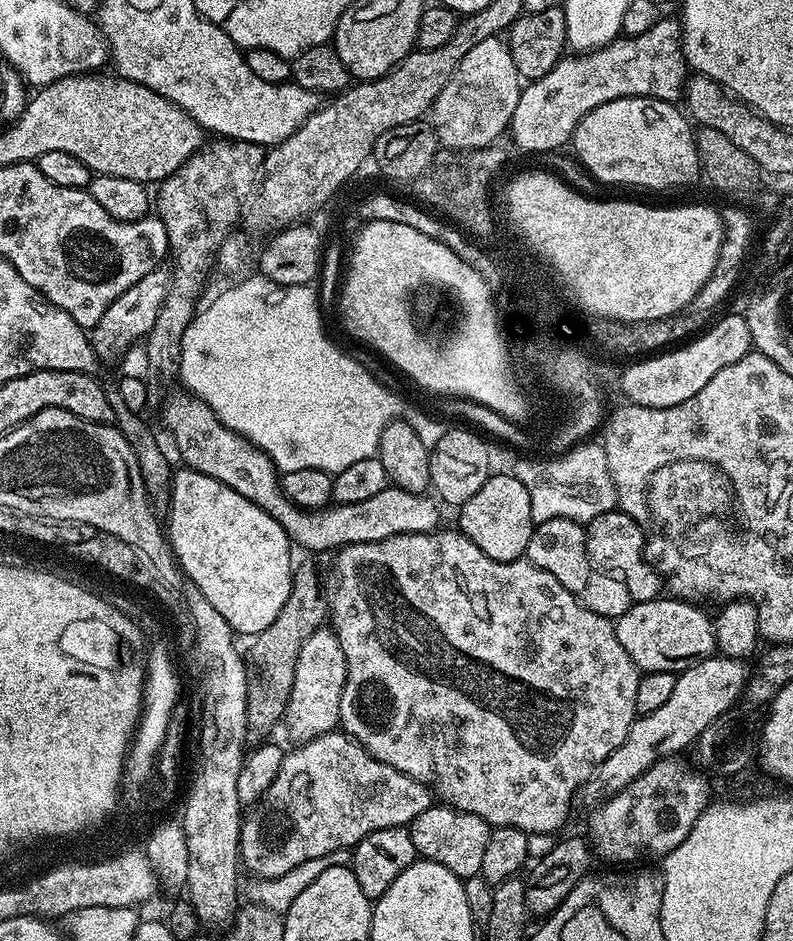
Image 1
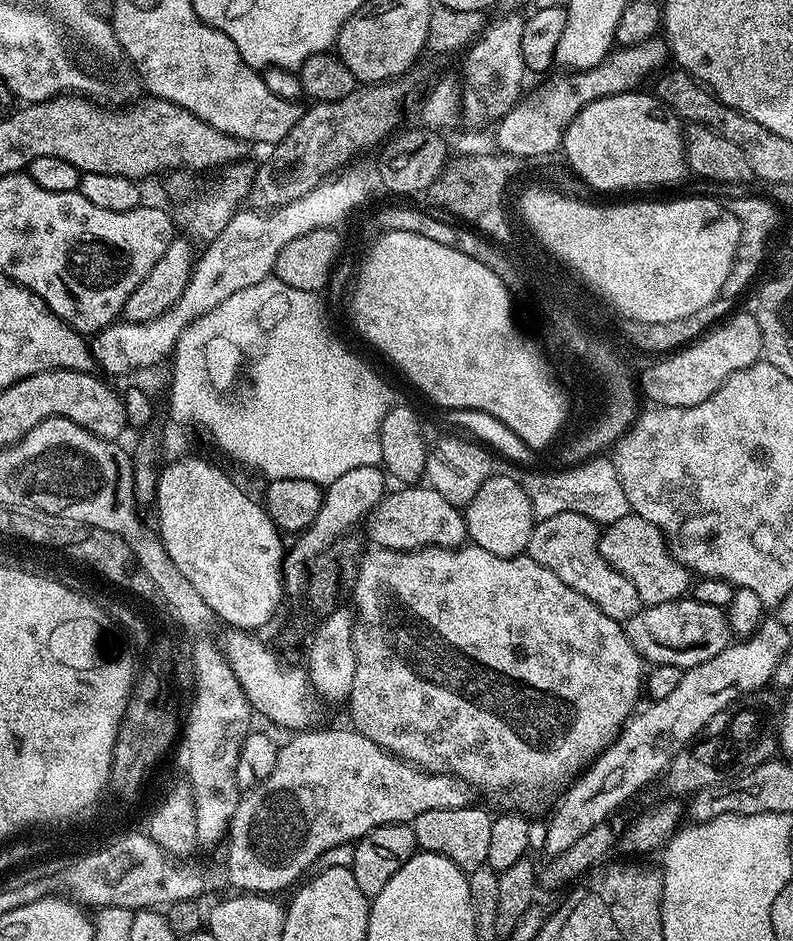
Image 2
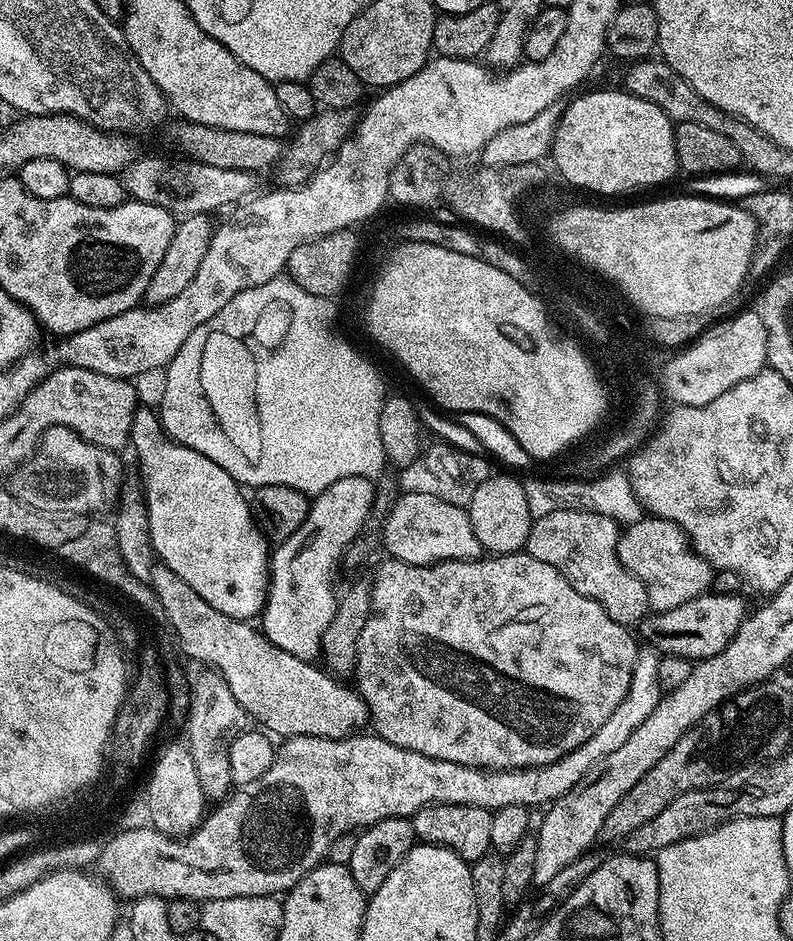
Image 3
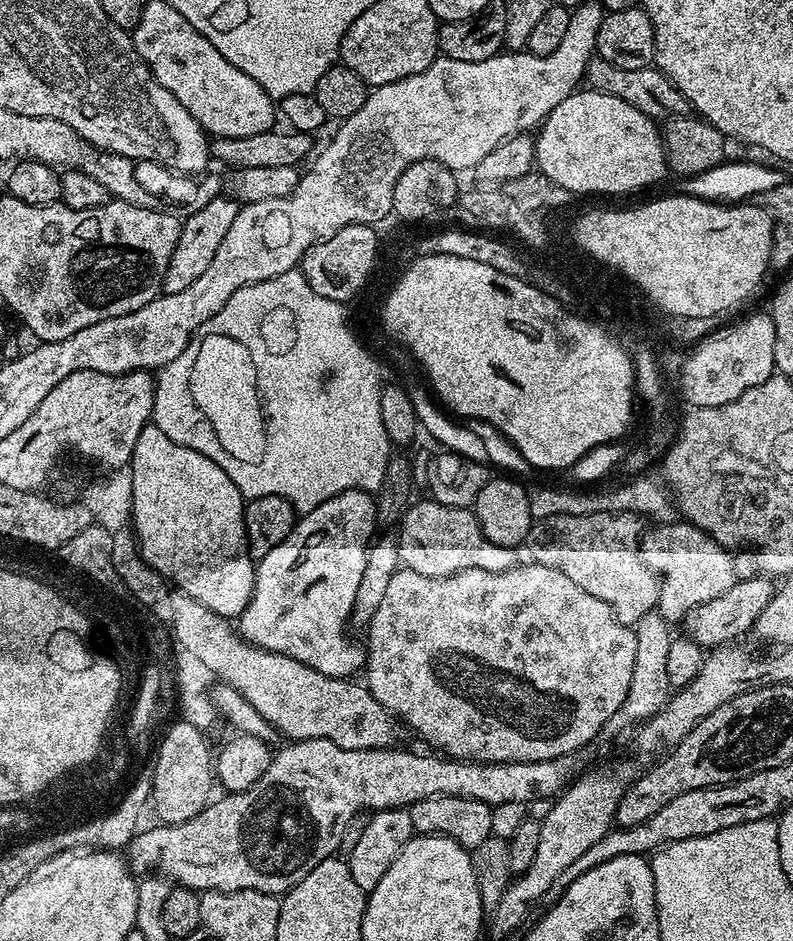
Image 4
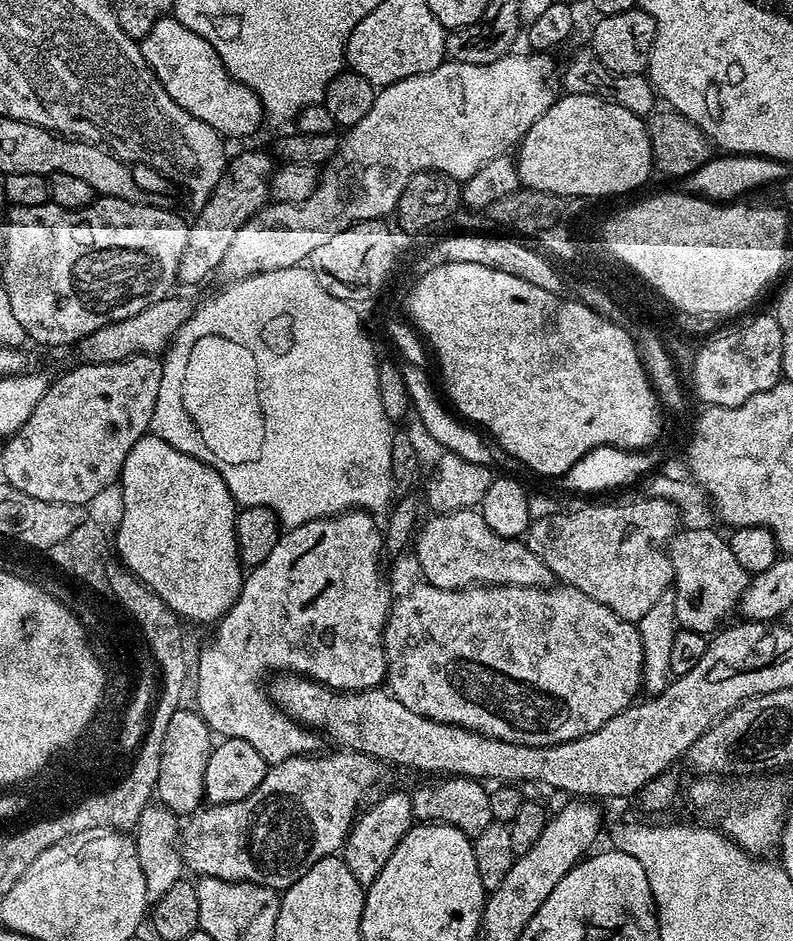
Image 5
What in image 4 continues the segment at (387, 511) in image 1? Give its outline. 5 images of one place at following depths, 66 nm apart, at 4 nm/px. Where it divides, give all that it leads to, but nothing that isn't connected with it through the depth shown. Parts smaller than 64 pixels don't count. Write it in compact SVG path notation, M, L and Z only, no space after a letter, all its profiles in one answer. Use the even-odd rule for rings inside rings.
M423 499L409 503L398 525L400 562L403 567L414 570L414 574L426 574L430 578L442 578L462 570L501 572L516 567L517 549L490 542L490 538L482 534L482 526L472 508L442 506L437 500Z

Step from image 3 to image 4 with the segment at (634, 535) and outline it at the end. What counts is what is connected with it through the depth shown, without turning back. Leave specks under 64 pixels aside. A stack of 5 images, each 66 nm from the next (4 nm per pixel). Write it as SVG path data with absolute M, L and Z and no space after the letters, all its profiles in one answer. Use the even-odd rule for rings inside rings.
M687 522L657 523L656 528L652 528L643 533L640 538L640 556L644 564L651 572L655 572L660 577L660 593L656 608L670 622L683 622L686 614L712 598L718 598L718 594L726 594L738 579L736 568L732 565L733 553L724 548L718 542L714 542L707 536L701 528L694 527Z

